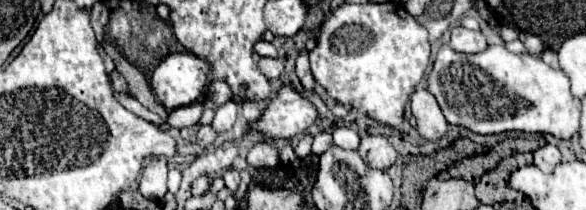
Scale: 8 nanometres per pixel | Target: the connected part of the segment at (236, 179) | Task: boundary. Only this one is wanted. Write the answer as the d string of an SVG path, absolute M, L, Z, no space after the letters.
M226 170L224 172L224 182L226 182L226 188L232 192L232 194L236 194L238 192L238 186L240 186L240 172L236 172L236 170Z

